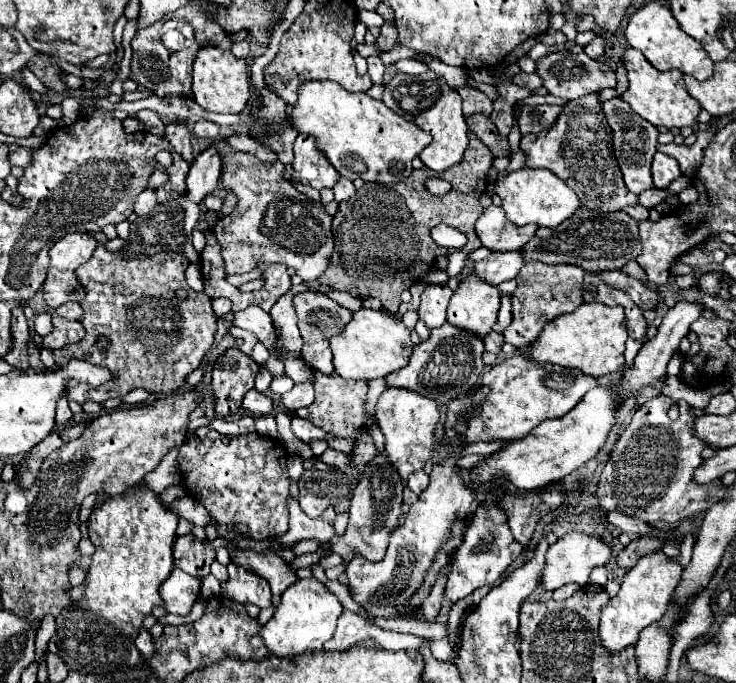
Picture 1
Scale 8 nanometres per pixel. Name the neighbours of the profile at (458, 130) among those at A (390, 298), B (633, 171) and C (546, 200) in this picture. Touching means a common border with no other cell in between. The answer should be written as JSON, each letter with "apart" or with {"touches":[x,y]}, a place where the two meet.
{"A":{"touches":[455,163]},"B":"apart","C":"apart"}

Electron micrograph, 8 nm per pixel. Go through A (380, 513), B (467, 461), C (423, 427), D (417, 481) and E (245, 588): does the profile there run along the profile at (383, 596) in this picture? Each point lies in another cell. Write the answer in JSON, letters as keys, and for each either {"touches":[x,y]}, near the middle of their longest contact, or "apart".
{"A":{"touches":[385,551]},"B":{"touches":[459,465]},"C":{"touches":[432,447]},"D":{"touches":[428,485]},"E":"apart"}

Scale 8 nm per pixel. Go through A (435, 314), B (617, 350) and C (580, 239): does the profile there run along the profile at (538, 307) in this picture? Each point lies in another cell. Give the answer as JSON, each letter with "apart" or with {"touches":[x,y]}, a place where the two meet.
{"A":"apart","B":{"touches":[554,319]},"C":{"touches":[557,263]}}

